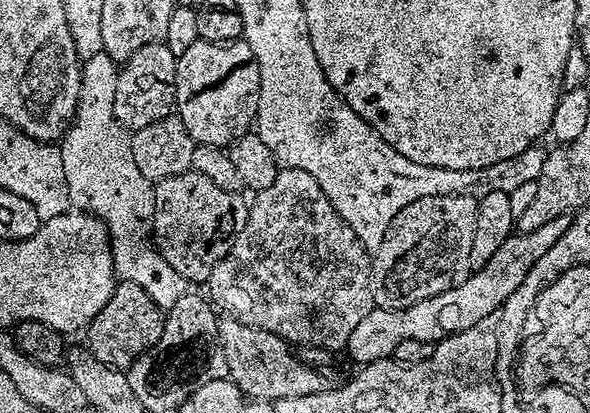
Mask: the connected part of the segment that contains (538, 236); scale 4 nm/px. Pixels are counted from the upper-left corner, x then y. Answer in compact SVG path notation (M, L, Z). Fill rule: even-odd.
M569 216L557 217L544 227L536 227L536 231L511 233L504 243L484 263L484 267L474 269L465 281L455 285L453 289L444 291L440 295L432 295L432 299L424 299L407 309L384 309L375 307L364 319L360 319L356 331L348 339L345 352L357 363L371 361L385 361L397 354L398 348L405 341L419 343L437 343L454 333L468 331L472 327L489 322L489 317L499 312L505 301L524 283L528 271L551 249L558 240L566 234L566 229L571 223Z

